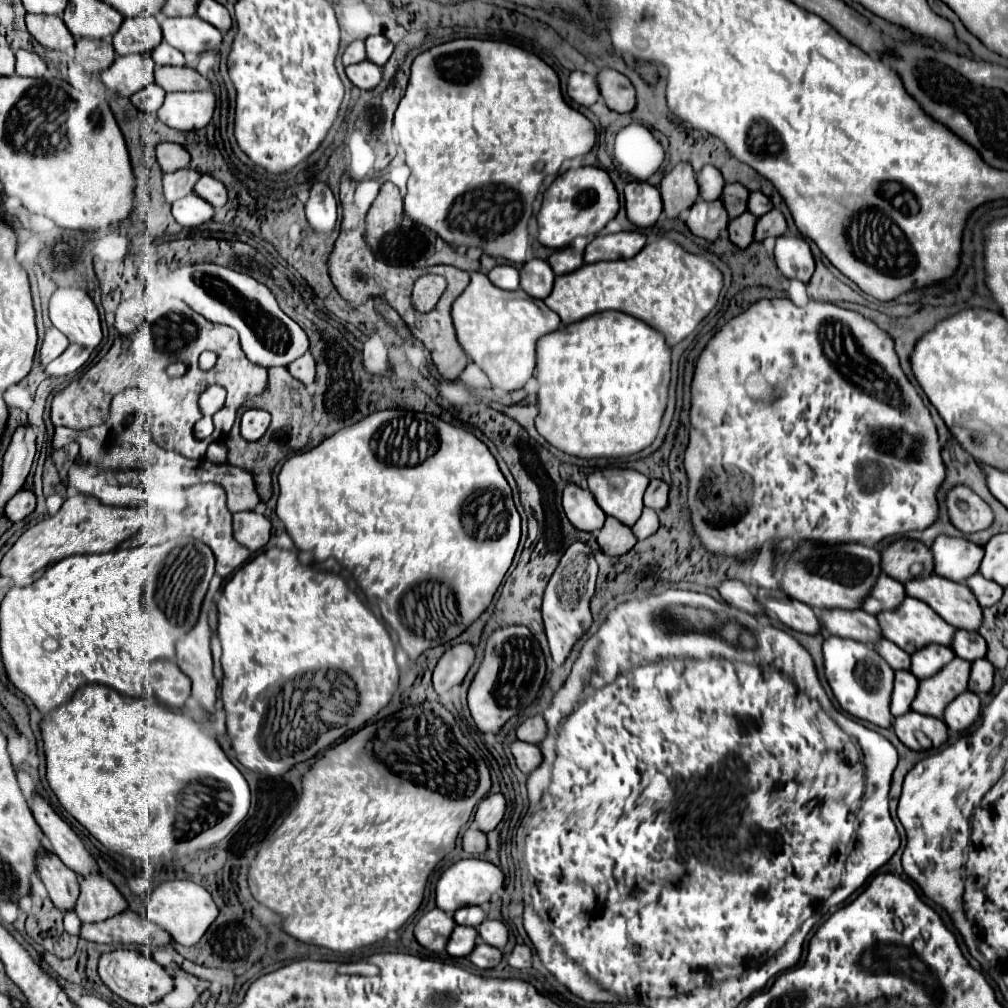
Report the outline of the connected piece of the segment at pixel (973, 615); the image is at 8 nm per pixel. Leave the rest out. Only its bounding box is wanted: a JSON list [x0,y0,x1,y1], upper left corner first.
[905,575,981,629]

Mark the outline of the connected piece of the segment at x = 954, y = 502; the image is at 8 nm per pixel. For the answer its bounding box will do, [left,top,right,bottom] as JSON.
[945,485,993,533]

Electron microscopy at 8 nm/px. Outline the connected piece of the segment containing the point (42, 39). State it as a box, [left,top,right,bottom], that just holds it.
[27,15,75,51]

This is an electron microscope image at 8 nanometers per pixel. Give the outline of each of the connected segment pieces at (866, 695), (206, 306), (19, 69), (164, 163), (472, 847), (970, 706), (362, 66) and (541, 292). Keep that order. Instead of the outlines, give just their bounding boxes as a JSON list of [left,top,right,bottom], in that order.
[[823,635,893,727],[169,263,315,385],[15,51,47,77],[155,143,189,171],[463,827,487,855],[943,691,981,731],[345,61,383,91],[521,259,555,299]]

